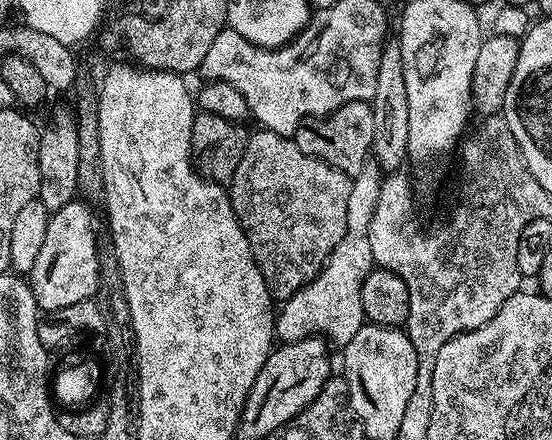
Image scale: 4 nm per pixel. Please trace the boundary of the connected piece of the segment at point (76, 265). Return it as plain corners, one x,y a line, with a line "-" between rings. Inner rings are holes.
91,210
85,211
83,222
63,217
67,216
48,217
45,240
29,275
31,291
43,312
66,308
68,304
81,304
81,300
92,300
99,292
101,249
99,234
95,231
95,214

